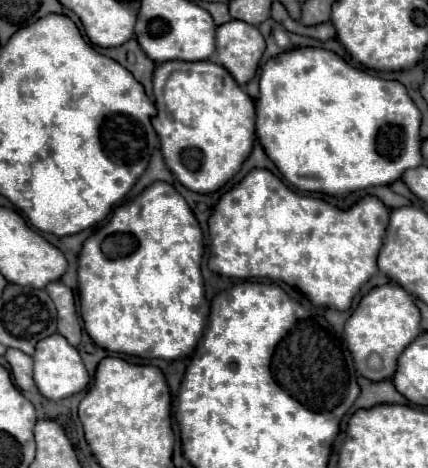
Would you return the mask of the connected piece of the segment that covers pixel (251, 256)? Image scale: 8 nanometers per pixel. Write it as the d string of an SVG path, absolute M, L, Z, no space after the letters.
M255 168L233 190L221 196L209 218L209 270L229 278L281 280L303 292L313 306L325 306L343 312L351 308L355 294L377 272L377 254L381 250L387 224L389 210L375 196L361 198L349 210L339 210L321 198L301 196L287 188L273 172Z

